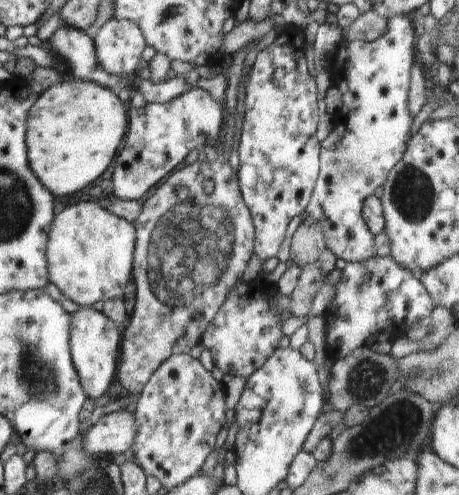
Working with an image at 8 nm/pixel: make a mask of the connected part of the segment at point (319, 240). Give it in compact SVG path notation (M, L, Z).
M311 217L303 218L302 223L290 242L290 260L303 268L319 260L325 249L325 238L321 224Z

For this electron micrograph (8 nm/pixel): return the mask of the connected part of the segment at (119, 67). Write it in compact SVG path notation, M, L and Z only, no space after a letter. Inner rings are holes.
M112 17L93 38L97 61L110 74L125 76L138 71L145 38L135 22Z

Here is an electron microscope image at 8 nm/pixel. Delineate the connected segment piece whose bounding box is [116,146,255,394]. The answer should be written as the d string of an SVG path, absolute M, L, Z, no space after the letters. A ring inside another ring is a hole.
M223 146L220 148L220 158L216 160L197 160L186 168L175 168L174 172L168 176L164 184L158 184L158 188L154 188L154 192L150 192L150 196L146 196L146 200L141 204L140 214L133 220L132 224L135 228L135 249L133 254L133 271L131 278L136 284L136 301L131 316L131 323L127 324L124 334L121 335L121 346L118 354L117 374L120 384L130 392L130 394L138 394L149 379L149 376L166 360L169 356L176 353L189 354L190 349L198 342L201 342L203 332L206 330L210 321L214 318L218 309L222 306L224 300L229 295L230 289L242 280L242 274L250 257L254 254L254 237L255 228L252 217L244 199L242 198L237 172L230 168L228 160L223 158ZM209 178L214 181L214 190L212 194L204 193L202 189L202 180Z

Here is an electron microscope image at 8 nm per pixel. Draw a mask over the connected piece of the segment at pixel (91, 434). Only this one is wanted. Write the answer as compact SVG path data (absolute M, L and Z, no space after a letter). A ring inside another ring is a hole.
M128 410L105 414L82 437L82 450L91 457L125 453L136 436L135 416Z

